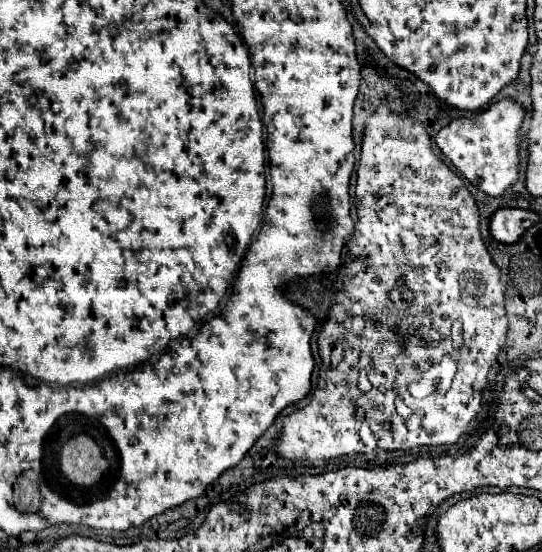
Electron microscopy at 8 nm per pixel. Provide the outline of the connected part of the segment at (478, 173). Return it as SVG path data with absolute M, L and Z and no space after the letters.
M505 98L469 118L453 120L445 128L441 128L441 132L435 136L435 142L439 150L475 188L479 188L489 196L501 196L519 178L517 150L519 150L519 128L523 116L525 110L517 102Z

